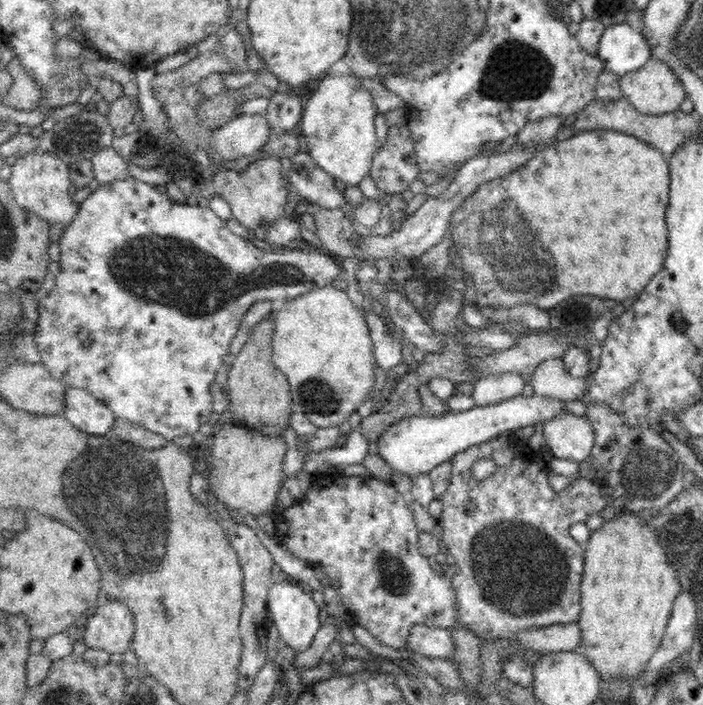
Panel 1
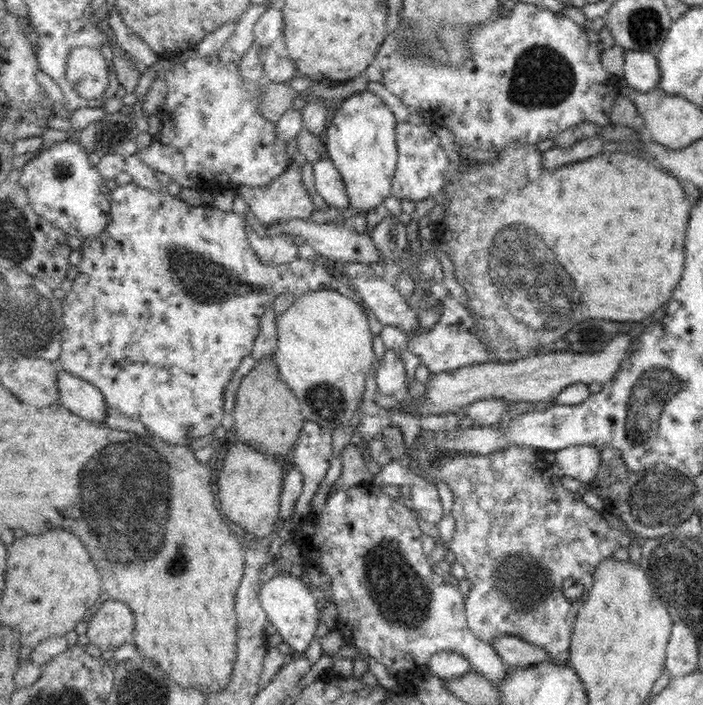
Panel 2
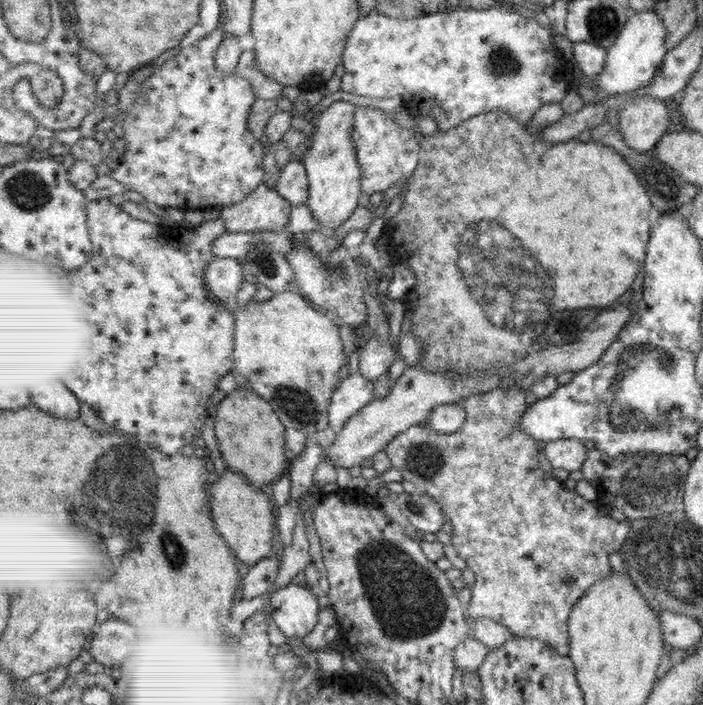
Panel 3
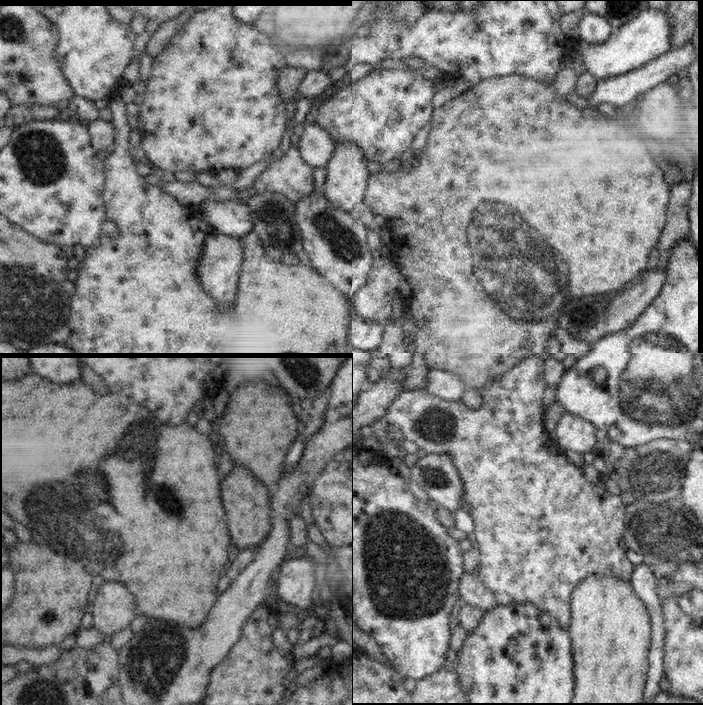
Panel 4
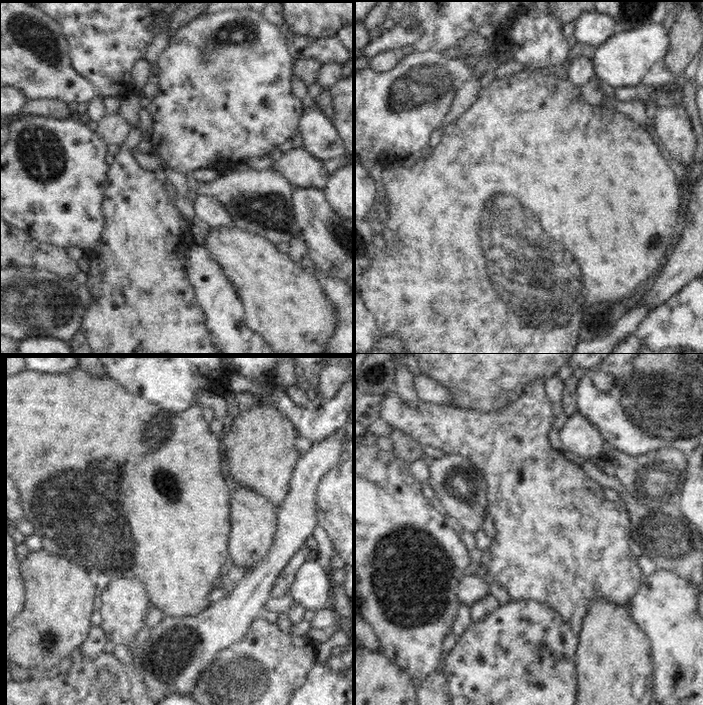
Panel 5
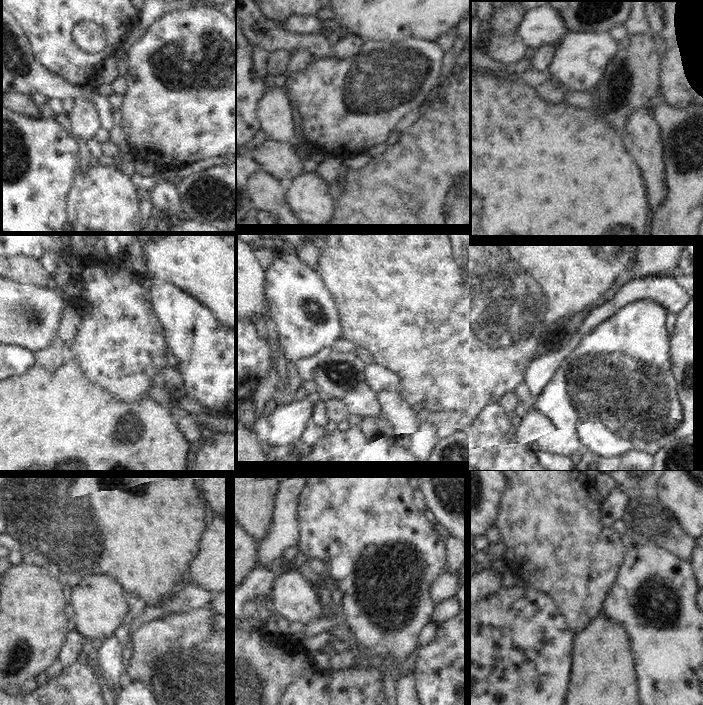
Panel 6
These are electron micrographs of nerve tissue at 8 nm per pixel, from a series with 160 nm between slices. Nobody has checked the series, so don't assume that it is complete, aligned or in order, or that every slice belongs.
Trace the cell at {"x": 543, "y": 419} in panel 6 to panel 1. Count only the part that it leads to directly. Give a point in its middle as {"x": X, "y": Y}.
{"x": 571, "y": 437}

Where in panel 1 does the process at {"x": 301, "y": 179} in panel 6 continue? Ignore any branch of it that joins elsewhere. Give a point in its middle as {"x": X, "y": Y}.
{"x": 339, "y": 122}

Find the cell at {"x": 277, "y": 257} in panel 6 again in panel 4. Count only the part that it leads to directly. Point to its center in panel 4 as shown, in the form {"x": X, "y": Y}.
{"x": 360, "y": 335}

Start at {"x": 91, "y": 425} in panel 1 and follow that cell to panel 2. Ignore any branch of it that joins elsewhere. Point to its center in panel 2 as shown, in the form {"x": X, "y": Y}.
{"x": 81, "y": 397}

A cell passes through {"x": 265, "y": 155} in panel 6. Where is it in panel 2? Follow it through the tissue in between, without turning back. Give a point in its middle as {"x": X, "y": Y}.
{"x": 287, "y": 198}

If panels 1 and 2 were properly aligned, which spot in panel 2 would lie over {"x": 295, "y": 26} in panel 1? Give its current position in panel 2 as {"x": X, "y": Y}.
{"x": 319, "y": 33}

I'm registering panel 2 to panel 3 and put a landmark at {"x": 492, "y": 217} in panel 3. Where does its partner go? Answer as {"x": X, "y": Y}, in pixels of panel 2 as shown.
{"x": 526, "y": 228}

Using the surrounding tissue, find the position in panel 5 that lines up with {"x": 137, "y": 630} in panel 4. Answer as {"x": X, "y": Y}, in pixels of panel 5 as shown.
{"x": 141, "y": 630}

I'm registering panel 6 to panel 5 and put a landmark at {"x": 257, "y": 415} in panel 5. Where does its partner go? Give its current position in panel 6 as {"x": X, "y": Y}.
{"x": 221, "y": 424}

